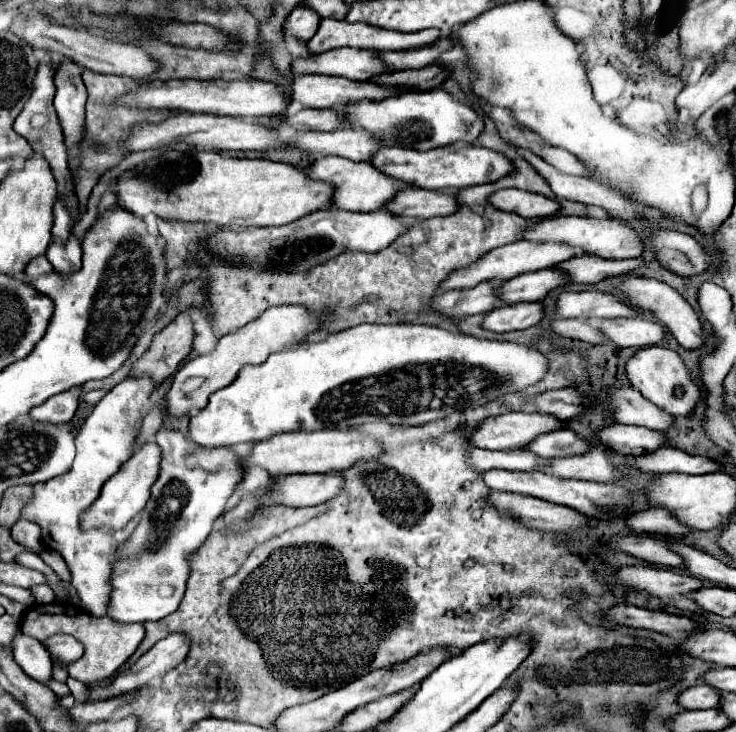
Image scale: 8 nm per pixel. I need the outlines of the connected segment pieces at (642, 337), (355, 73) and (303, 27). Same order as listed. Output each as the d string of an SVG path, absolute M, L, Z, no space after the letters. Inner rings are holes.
M642 317L606 319L606 321L598 321L598 327L618 347L642 349L642 347L658 345L666 337L666 331L662 329L660 323L654 323L654 321L648 321Z
M332 49L320 55L310 55L310 57L298 57L292 63L292 71L300 71L300 73L320 73L320 75L336 75L336 77L350 77L356 81L368 81L376 75L384 75L390 73L394 69L388 69L388 65L384 65L384 61L380 61L380 53L376 51L366 51L366 49Z
M296 5L284 25L284 33L286 37L310 41L318 29L318 23L320 23L320 15L314 9L310 11L306 5Z

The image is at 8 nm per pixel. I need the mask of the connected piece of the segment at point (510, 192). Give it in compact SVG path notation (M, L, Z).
M502 189L488 199L496 209L518 213L524 219L544 219L554 217L560 211L560 203L556 199L548 199L544 195L520 191L520 189Z

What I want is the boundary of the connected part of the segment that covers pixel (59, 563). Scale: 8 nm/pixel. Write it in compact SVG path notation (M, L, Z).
M44 549L39 554L42 560L52 568L60 579L66 582L71 582L71 575L67 568L67 565L59 553L55 551L50 551L49 549Z

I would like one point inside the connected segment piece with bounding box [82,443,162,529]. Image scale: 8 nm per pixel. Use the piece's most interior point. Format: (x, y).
(124, 496)

